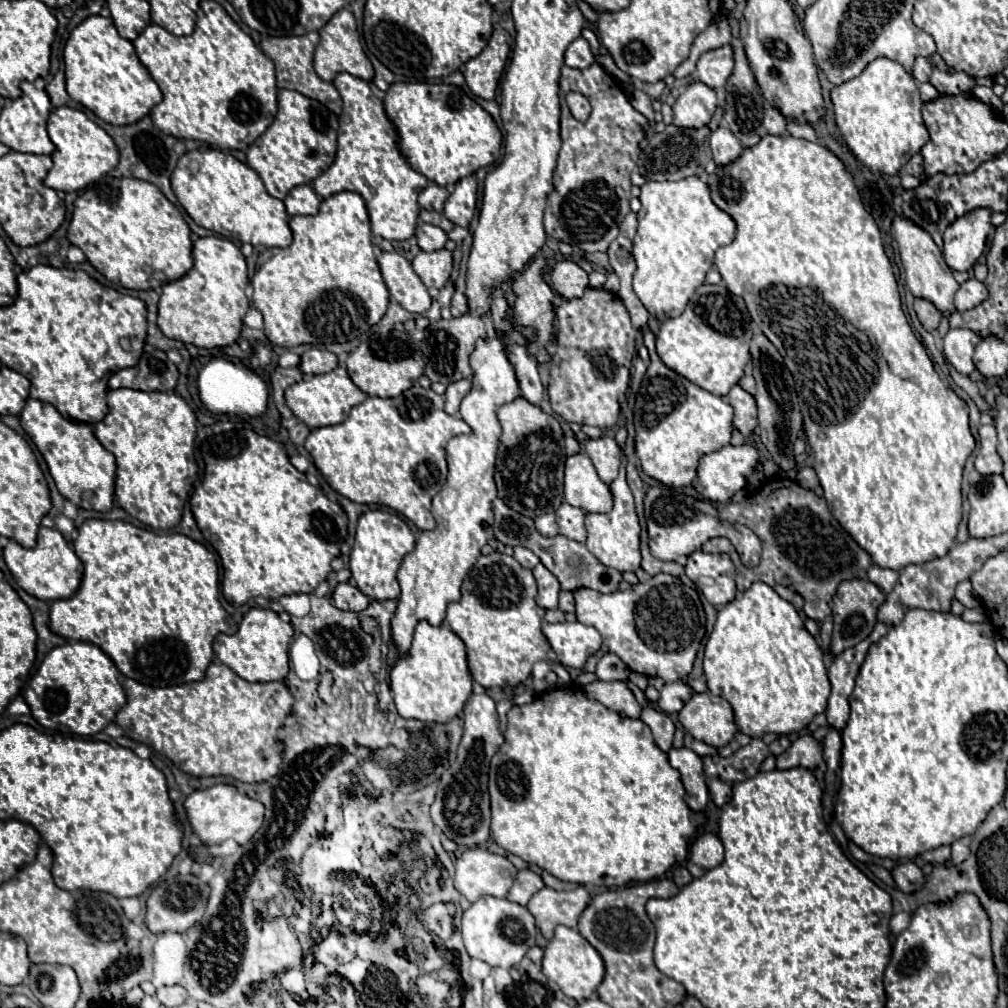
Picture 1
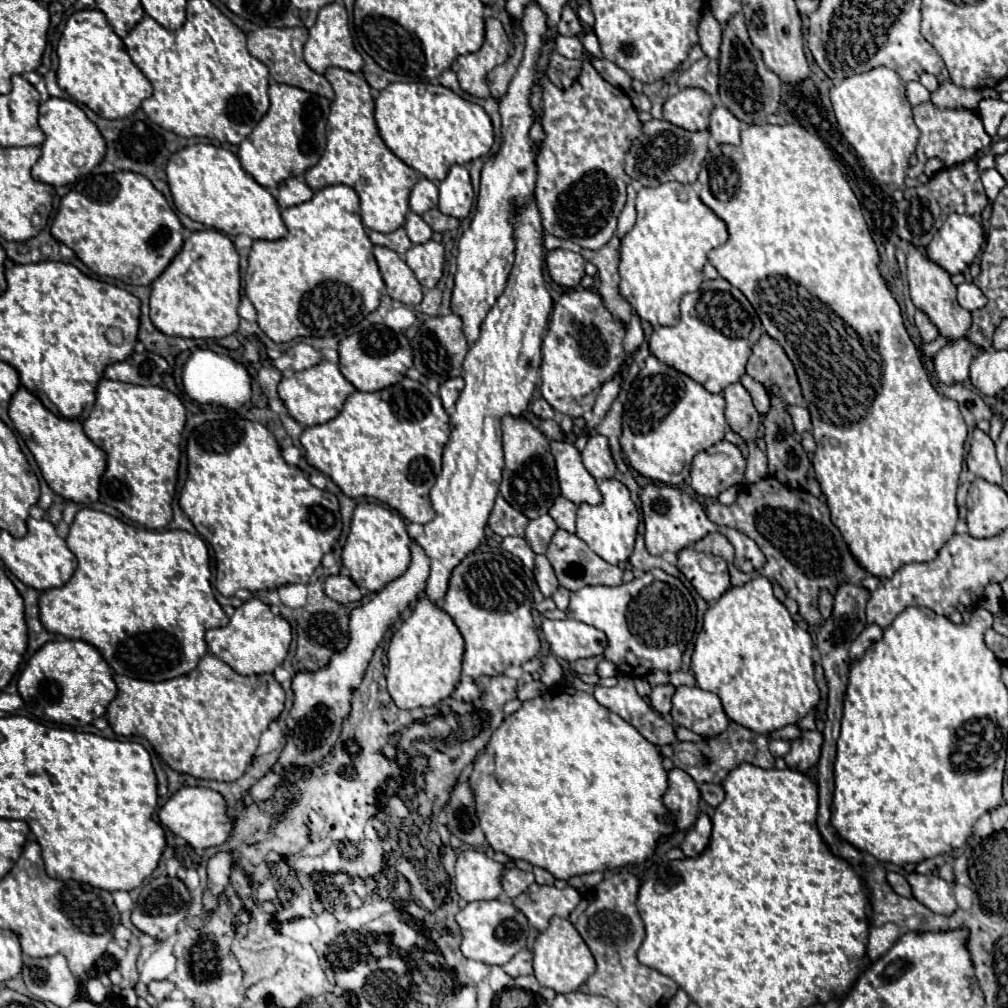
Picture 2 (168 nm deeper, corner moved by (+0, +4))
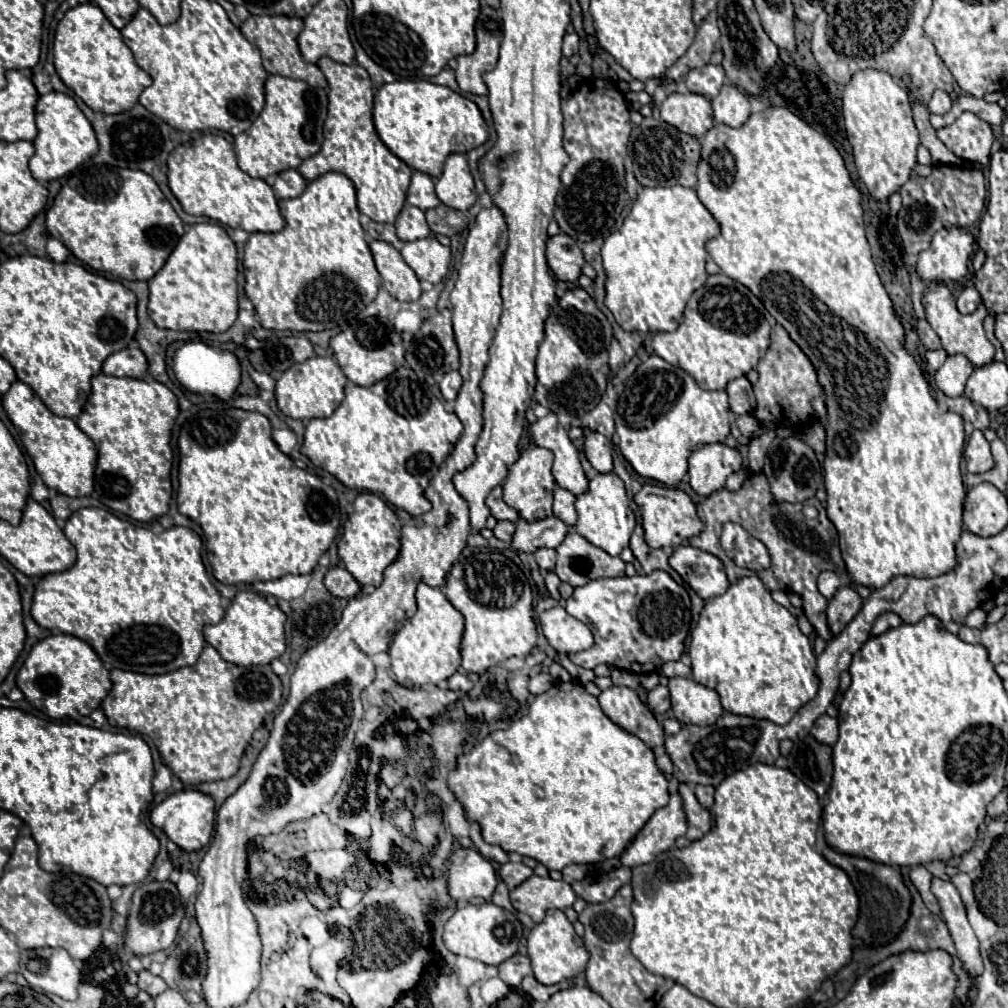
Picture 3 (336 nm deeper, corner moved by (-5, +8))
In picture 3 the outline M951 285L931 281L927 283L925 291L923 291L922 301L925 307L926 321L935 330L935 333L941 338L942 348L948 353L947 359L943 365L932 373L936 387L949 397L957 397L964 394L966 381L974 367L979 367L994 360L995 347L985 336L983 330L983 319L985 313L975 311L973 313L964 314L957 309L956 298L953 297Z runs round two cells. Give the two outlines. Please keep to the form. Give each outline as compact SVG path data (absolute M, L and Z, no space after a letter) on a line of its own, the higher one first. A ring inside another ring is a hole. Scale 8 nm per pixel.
M939 281L927 283L922 295L926 321L941 338L942 348L948 355L963 354L969 358L974 367L991 363L996 352L994 345L987 339L985 330L983 330L985 313L982 311L969 314L961 313L957 309L956 298L953 297L951 288L951 285Z
M963 354L948 355L943 365L932 373L936 387L949 397L964 394L966 381L974 366L969 358Z

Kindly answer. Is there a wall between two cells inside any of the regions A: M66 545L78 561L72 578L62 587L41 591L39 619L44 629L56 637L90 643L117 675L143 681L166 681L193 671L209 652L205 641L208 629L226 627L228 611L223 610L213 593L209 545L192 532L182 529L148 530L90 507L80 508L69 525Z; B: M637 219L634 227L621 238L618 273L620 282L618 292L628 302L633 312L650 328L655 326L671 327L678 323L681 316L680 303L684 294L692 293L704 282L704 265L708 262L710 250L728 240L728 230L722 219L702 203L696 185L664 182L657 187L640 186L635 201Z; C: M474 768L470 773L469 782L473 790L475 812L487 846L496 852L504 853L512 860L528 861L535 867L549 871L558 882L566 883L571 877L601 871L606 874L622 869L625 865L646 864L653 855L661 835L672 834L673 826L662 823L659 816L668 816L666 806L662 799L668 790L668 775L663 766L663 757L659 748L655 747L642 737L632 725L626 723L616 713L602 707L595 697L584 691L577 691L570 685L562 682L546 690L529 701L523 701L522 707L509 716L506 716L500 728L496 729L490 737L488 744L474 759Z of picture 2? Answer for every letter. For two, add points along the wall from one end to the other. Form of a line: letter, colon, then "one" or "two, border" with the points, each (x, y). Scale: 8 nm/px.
A: one
B: one
C: one

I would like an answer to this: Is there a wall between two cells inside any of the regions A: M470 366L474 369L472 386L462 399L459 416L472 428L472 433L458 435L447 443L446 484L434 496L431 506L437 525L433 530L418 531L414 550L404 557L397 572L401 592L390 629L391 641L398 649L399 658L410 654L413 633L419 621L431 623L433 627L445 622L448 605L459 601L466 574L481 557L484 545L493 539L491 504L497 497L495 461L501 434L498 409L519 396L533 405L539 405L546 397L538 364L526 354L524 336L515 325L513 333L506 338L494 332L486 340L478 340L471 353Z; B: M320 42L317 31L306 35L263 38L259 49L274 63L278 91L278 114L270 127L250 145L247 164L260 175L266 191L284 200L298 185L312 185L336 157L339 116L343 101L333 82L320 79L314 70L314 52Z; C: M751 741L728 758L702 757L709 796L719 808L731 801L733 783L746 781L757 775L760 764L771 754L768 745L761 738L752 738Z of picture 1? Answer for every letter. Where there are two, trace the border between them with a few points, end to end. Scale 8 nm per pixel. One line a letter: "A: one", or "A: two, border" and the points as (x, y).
A: two, border (524, 346), (514, 342), (507, 343), (503, 347), (507, 360), (513, 366), (521, 395)
B: two, border (279, 89), (293, 88), (298, 90), (306, 96), (321, 102), (338, 116)
C: two, border (707, 778), (709, 776), (719, 776), (732, 784)

